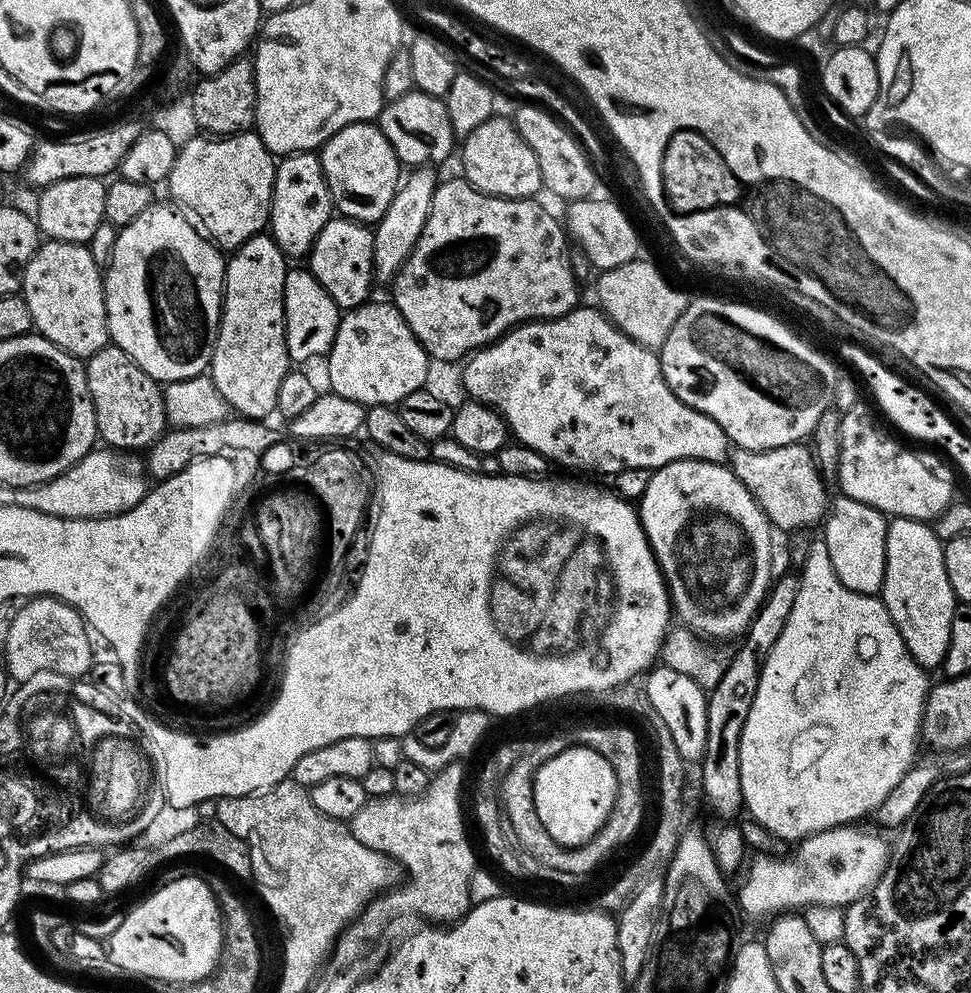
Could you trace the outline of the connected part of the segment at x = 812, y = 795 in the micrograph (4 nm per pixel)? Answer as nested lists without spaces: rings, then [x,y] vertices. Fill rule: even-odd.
[[[813,539],[809,546],[809,556],[799,569],[798,579],[800,585],[798,598],[794,598],[794,610],[790,610],[790,618],[786,618],[782,634],[778,634],[774,646],[763,657],[760,665],[758,694],[754,694],[754,706],[750,706],[750,714],[746,714],[746,726],[742,726],[742,742],[738,750],[738,774],[744,808],[766,831],[773,832],[780,840],[790,839],[792,832],[811,834],[851,825],[859,821],[856,820],[859,816],[867,812],[868,815],[875,813],[880,804],[886,802],[886,794],[890,794],[890,790],[902,782],[902,774],[906,774],[917,759],[916,743],[919,745],[922,740],[920,724],[924,721],[924,703],[928,701],[930,687],[929,673],[920,668],[918,662],[914,662],[910,650],[906,650],[906,642],[902,642],[902,634],[898,634],[898,626],[894,626],[879,595],[867,596],[838,582],[838,574],[834,574],[834,566],[823,539]],[[816,744],[824,744],[824,749]]]

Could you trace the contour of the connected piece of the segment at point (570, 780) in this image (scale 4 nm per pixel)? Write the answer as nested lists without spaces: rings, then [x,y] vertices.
[[[569,746],[537,770],[533,794],[531,804],[554,842],[564,848],[577,848],[594,839],[612,812],[617,796],[615,771],[602,753],[583,746]]]

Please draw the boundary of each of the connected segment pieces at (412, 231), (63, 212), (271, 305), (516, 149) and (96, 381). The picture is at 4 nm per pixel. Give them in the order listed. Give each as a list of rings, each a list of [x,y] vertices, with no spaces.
[[[416,166],[412,172],[403,177],[396,189],[390,206],[386,206],[386,214],[374,225],[372,234],[372,275],[377,281],[391,282],[396,279],[398,270],[406,262],[410,250],[414,250],[414,242],[418,242],[418,234],[422,234],[422,226],[426,226],[426,218],[430,214],[430,202],[434,198],[434,190],[440,185],[441,177],[436,176],[437,169],[432,166]]]
[[[98,176],[66,178],[39,189],[34,219],[48,240],[88,246],[95,230],[105,221],[107,183]]]
[[[268,234],[247,240],[224,265],[224,298],[210,375],[229,409],[244,418],[268,418],[275,413],[278,386],[290,370],[284,333],[284,287],[289,267],[284,252]]]
[[[493,114],[462,140],[462,146],[460,160],[464,163],[463,179],[479,192],[498,198],[526,200],[535,197],[536,191],[541,191],[542,174],[538,170],[538,158],[534,158],[534,150],[530,150],[509,117],[507,120],[500,114]]]
[[[110,342],[87,357],[84,373],[96,415],[96,431],[107,447],[113,450],[147,450],[164,435],[169,423],[163,387],[119,346]]]

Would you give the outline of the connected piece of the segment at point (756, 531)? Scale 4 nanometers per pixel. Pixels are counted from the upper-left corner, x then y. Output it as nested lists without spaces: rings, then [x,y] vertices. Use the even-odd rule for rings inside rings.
[[[675,460],[666,466],[657,468],[650,478],[650,486],[646,486],[646,494],[638,501],[638,511],[640,524],[644,527],[644,533],[652,547],[654,558],[664,576],[664,584],[668,588],[668,598],[672,602],[675,619],[694,632],[696,636],[708,642],[732,640],[735,636],[743,637],[748,631],[750,622],[756,617],[756,611],[764,604],[764,597],[768,595],[774,583],[774,571],[772,572],[774,529],[772,523],[766,518],[766,514],[758,506],[756,499],[750,494],[750,490],[746,490],[746,486],[742,486],[739,478],[732,473],[731,467],[725,466],[723,463],[712,464],[709,460]]]

